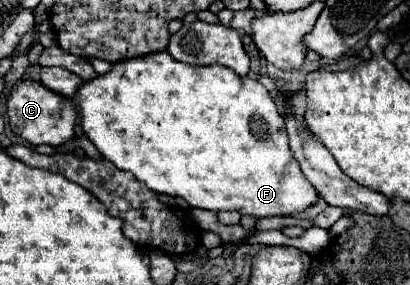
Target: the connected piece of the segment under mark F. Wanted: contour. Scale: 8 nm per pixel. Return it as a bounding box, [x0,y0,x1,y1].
[72,51,320,217]

